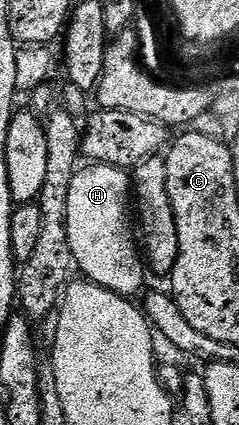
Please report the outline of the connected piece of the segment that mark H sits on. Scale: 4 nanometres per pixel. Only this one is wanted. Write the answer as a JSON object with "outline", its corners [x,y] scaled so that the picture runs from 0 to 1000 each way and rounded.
{"outline":[[[372,386],[372,398],[322,395],[301,412],[293,459],[285,461],[285,560],[293,591],[322,635],[335,633],[356,654],[397,671],[423,671],[469,689],[523,704],[565,701],[565,689],[603,671],[611,624],[594,612],[590,588],[577,584],[573,560],[561,555],[561,529],[536,522],[536,478],[544,487],[544,416],[523,400],[494,391]]]}

